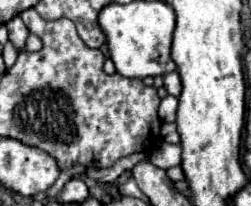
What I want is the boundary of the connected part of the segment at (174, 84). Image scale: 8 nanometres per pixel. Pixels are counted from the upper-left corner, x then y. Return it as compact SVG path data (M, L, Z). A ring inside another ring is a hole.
M172 71L172 73L164 75L164 87L166 87L166 91L168 91L170 95L178 97L178 95L180 95L180 91L182 91L182 83L180 83L180 75L178 75L176 71Z

